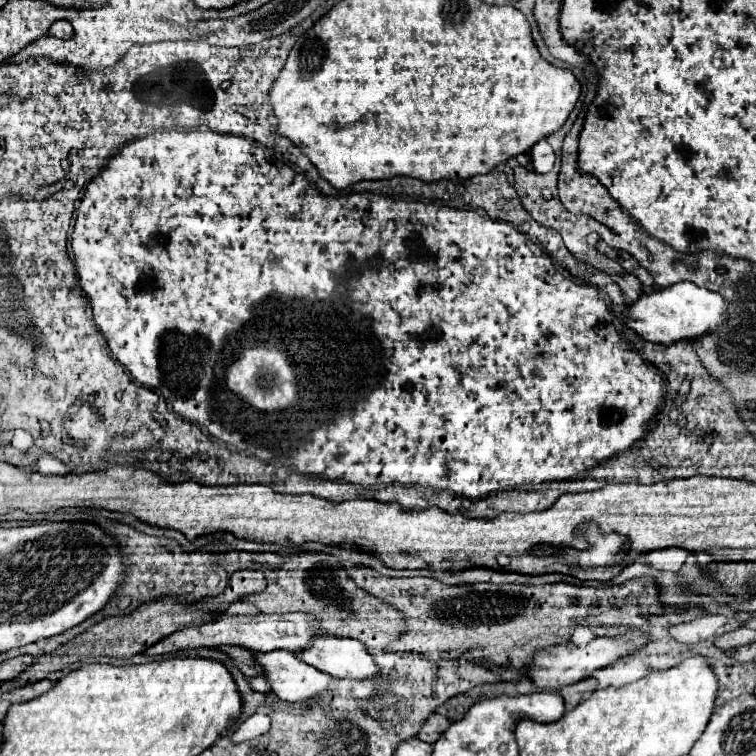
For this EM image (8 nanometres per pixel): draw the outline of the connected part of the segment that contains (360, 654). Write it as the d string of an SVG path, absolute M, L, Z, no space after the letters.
M329 635L315 637L315 641L303 649L303 653L297 653L297 657L303 657L303 661L327 675L341 679L371 679L379 675L379 669L367 653L365 645L355 639Z

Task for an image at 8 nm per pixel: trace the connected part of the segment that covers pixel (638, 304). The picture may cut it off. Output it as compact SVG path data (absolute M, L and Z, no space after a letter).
M681 281L653 293L643 293L635 303L623 309L623 317L627 327L639 333L645 341L669 345L681 339L693 339L697 335L715 331L717 325L727 319L727 301L715 291L707 291L695 283Z

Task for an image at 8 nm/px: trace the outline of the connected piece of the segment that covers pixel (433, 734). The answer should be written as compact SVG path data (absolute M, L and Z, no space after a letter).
M431 715L431 717L423 723L423 727L419 729L419 735L417 735L417 737L419 737L421 741L435 743L435 741L441 737L441 733L443 733L449 725L451 725L449 719L441 717L441 715Z

